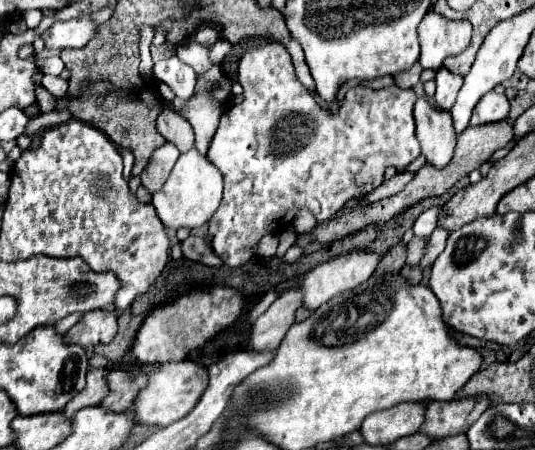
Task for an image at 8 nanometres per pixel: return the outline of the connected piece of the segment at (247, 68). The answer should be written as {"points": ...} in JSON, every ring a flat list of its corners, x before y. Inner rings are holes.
{"points":[[280,42,248,50,240,58,238,82,244,88,244,102,222,114,206,154,224,178,224,198,208,220,208,236,210,246,226,266,234,268,244,264,254,254,258,240,268,232,280,232,290,226,300,208,310,208,316,220,324,222,350,198,358,198,358,194,378,188,388,166,402,170,420,154,414,134,412,106,416,94,412,90,402,90,396,84,380,90,352,86,346,92,340,110,332,114,324,110,296,78,290,54]]}

